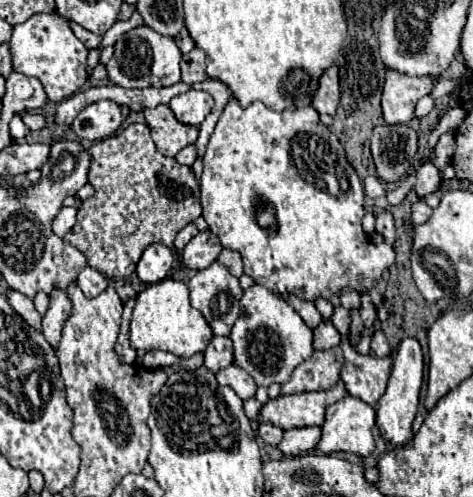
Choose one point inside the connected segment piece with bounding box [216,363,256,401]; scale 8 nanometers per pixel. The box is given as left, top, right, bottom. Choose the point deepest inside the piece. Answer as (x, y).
(235, 377)

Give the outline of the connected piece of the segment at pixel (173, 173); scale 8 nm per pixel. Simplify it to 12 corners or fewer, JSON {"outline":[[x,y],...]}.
{"outline":[[146,123],[88,149],[64,239],[106,277],[202,215],[192,167]]}

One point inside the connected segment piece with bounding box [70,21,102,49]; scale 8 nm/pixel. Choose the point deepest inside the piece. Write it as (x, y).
(89, 39)

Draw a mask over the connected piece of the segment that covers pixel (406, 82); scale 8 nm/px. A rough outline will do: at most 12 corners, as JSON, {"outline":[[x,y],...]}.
{"outline":[[386,71],[382,111],[388,125],[408,123],[416,101],[438,77]]}

